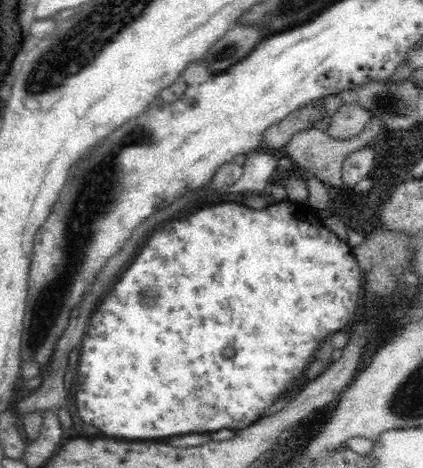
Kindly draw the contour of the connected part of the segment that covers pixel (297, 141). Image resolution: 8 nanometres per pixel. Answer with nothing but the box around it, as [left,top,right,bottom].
[284,116,384,187]

